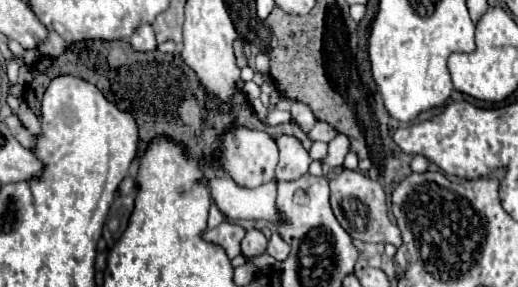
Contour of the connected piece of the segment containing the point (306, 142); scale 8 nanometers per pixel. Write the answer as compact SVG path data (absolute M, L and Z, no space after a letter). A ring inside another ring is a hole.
M99 39L99 41L73 43L71 45L71 57L57 57L57 59L43 57L35 63L33 83L31 83L35 97L27 97L27 99L31 101L31 107L37 115L39 115L39 107L41 107L41 95L43 95L47 83L59 73L75 73L75 75L91 81L119 109L131 111L137 117L135 121L139 125L139 137L143 141L149 141L151 137L163 133L163 135L169 135L171 139L179 141L183 147L187 147L185 151L191 157L201 159L205 153L213 153L219 147L219 143L217 143L219 135L231 123L239 123L239 125L245 125L249 129L267 131L273 139L277 139L281 135L295 135L297 139L301 139L301 143L307 151L313 145L309 135L305 131L301 131L295 123L283 123L283 125L277 125L277 127L263 125L255 117L249 101L245 99L245 95L241 91L235 93L235 97L233 97L231 113L221 115L217 111L217 101L211 101L205 95L199 79L181 61L181 57L177 53L175 55L161 53L161 51L159 53L157 51L141 53L141 51L135 51L129 45L129 41L123 41L123 39L119 39L119 41ZM115 71L117 71L117 81L115 81ZM195 93L197 93L197 103L195 103ZM163 105L165 105L165 111L163 111Z

